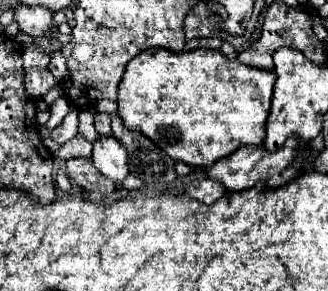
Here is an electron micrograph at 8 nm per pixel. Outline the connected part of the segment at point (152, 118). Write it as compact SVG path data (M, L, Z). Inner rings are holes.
M145 49L129 61L119 85L119 117L127 129L145 133L173 161L193 167L209 167L217 159L231 155L241 145L261 145L265 121L271 107L275 73L253 69L239 61L229 61L221 51L195 49L173 53L167 49Z

